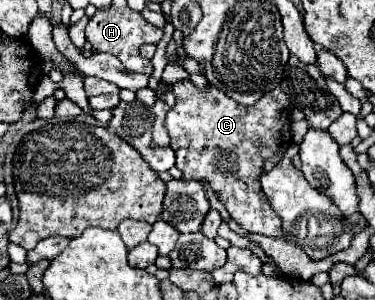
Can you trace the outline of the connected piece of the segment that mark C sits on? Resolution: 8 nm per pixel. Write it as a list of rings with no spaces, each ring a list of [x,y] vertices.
[[[176,81],[172,89],[176,97],[176,105],[166,115],[166,129],[170,135],[170,147],[176,153],[176,167],[184,173],[184,179],[206,179],[218,199],[228,209],[230,217],[248,233],[260,233],[268,237],[284,237],[280,217],[270,207],[262,187],[260,187],[260,175],[272,171],[280,159],[284,157],[286,149],[292,145],[290,135],[290,101],[286,93],[276,87],[274,91],[266,93],[256,105],[240,105],[232,101],[228,95],[224,95],[220,89],[198,89],[192,85],[192,81]]]

